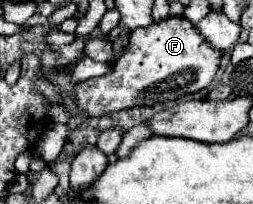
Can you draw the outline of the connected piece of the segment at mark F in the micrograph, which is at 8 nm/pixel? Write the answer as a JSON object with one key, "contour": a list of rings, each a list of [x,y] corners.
{"contour":[[[165,18],[153,22],[147,28],[137,28],[131,32],[131,42],[115,62],[115,70],[101,78],[89,78],[77,84],[77,106],[89,116],[101,116],[133,106],[153,106],[157,102],[171,102],[187,94],[195,94],[207,88],[221,62],[221,52],[207,46],[205,38],[199,34],[187,18]]]}

